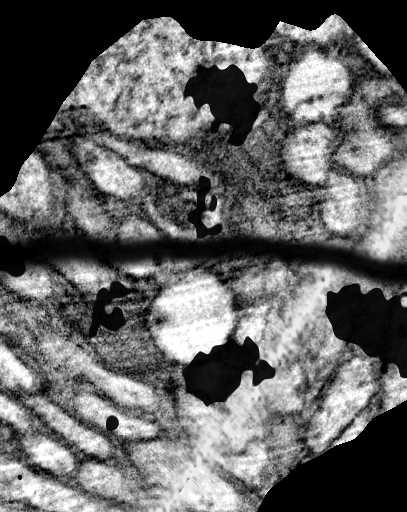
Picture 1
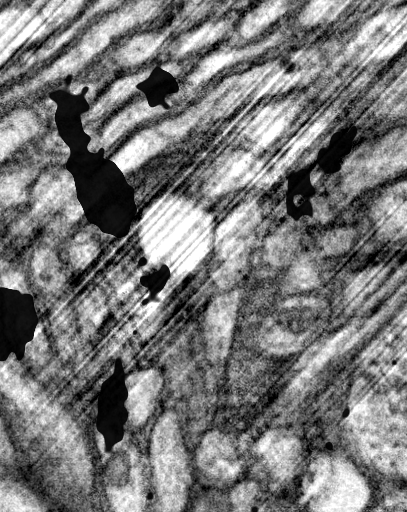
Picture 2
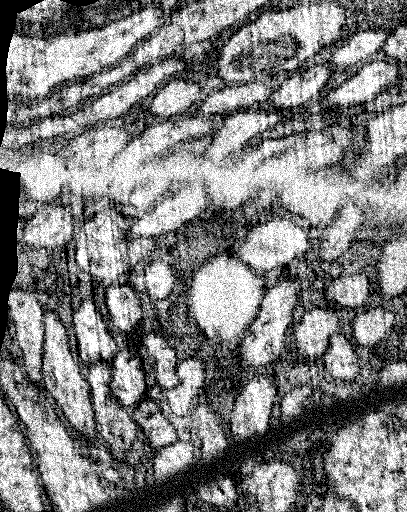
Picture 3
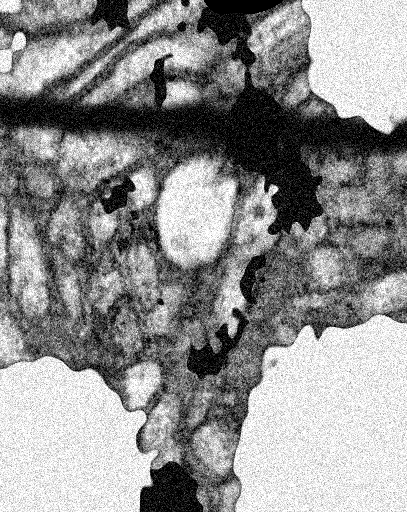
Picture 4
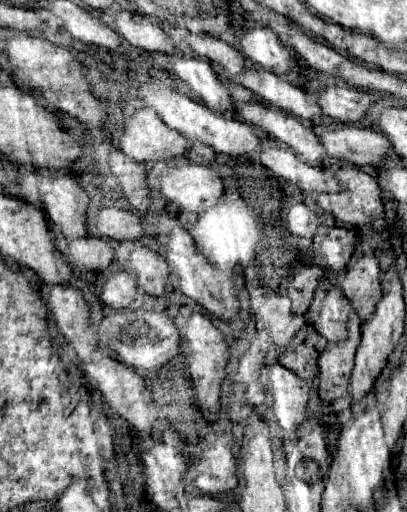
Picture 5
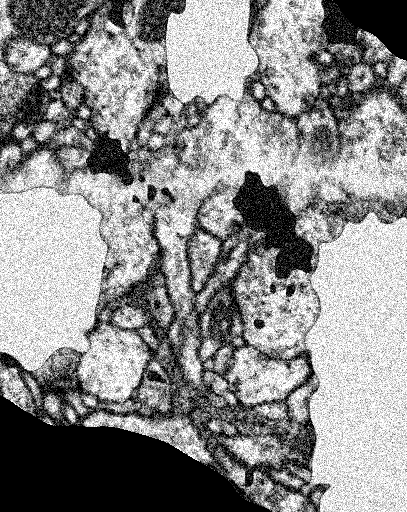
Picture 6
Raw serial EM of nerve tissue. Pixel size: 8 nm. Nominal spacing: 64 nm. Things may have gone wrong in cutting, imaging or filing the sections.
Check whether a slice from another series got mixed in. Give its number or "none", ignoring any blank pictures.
6

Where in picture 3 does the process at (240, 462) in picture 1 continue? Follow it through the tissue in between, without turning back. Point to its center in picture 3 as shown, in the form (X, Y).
(52, 228)

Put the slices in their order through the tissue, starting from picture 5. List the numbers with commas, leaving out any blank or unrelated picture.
5, 3, 2, 4, 1

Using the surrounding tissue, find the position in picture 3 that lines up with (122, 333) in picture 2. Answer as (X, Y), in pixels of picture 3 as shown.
(165, 401)

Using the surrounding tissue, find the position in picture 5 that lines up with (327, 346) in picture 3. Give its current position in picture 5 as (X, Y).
(125, 274)

